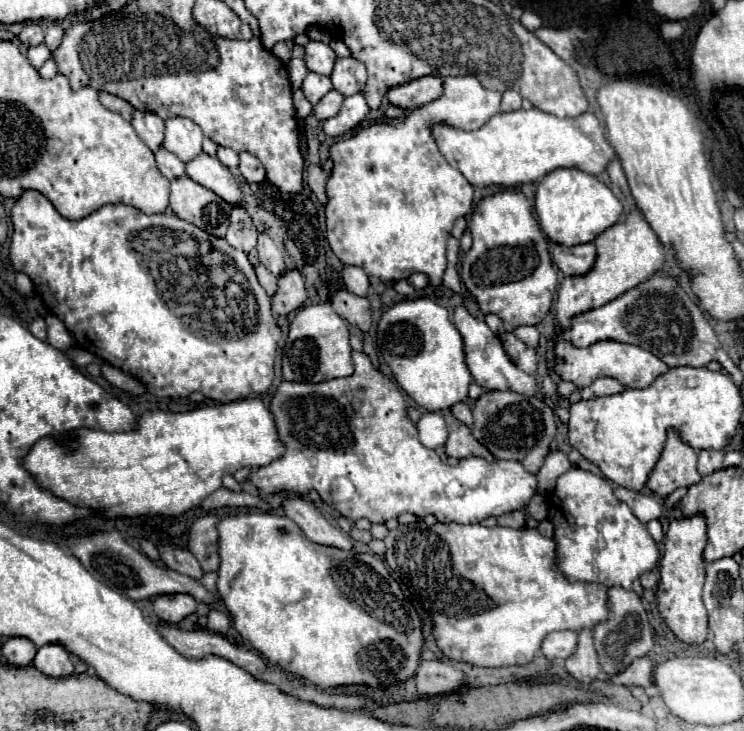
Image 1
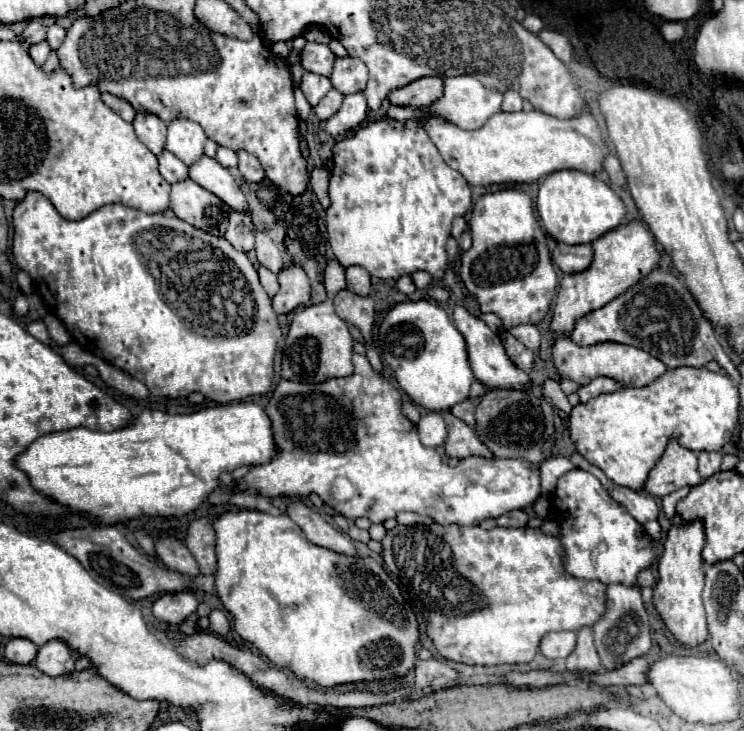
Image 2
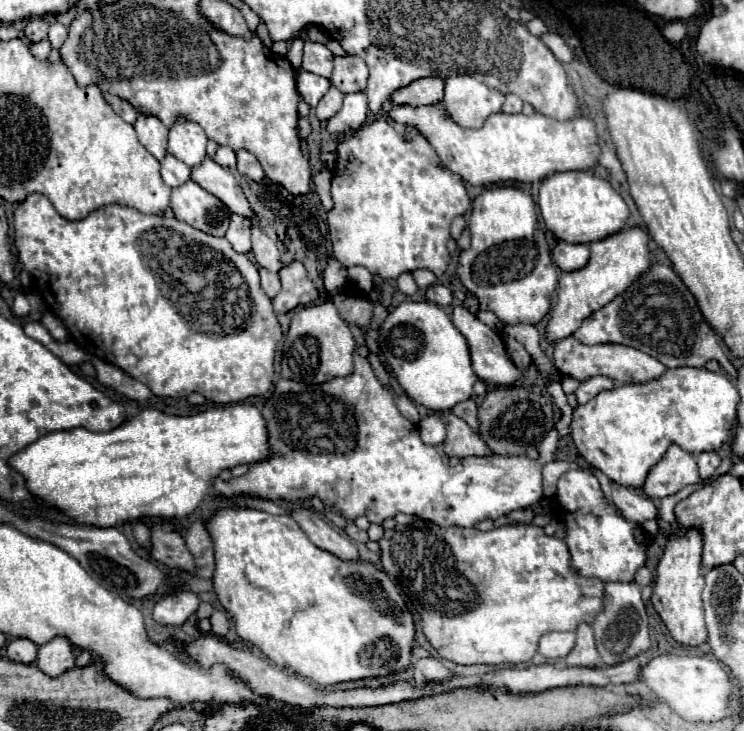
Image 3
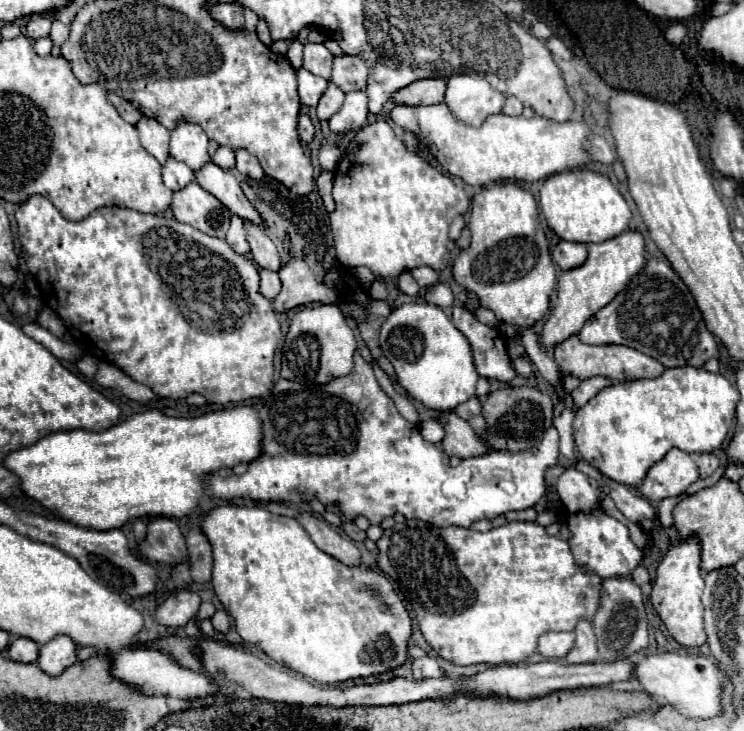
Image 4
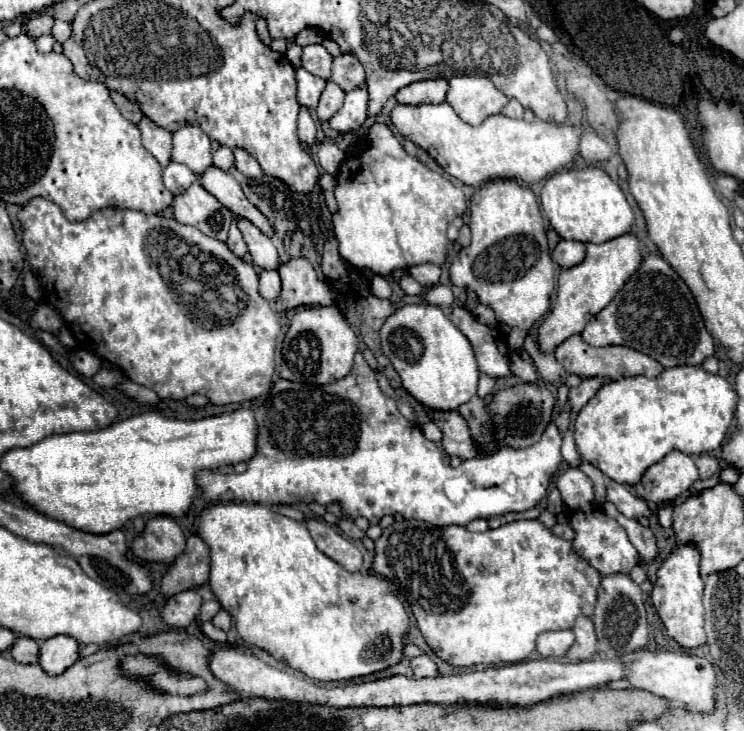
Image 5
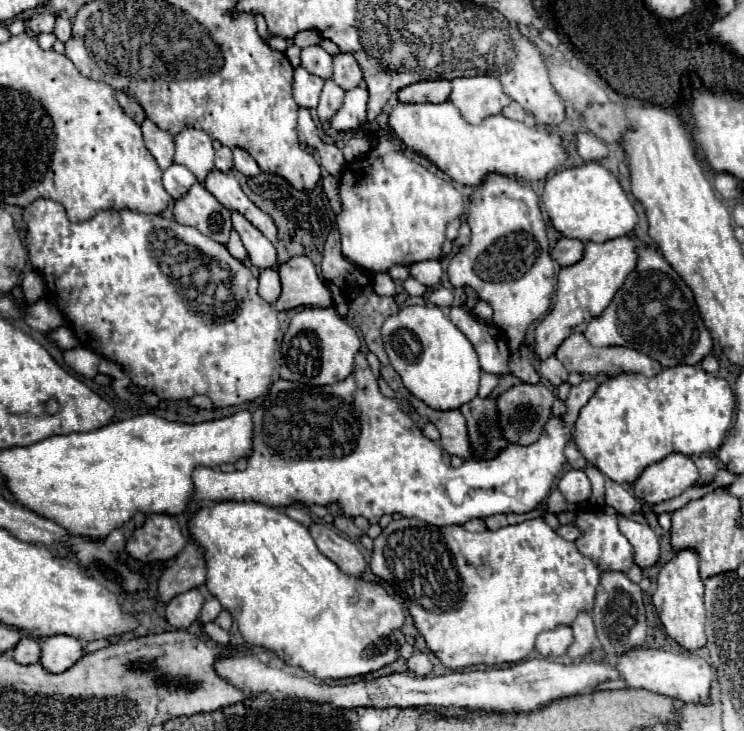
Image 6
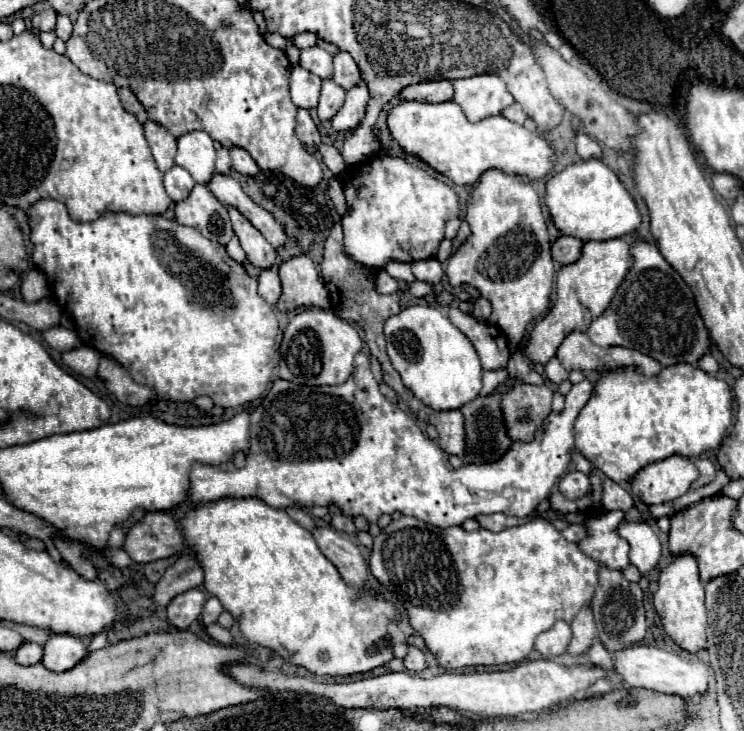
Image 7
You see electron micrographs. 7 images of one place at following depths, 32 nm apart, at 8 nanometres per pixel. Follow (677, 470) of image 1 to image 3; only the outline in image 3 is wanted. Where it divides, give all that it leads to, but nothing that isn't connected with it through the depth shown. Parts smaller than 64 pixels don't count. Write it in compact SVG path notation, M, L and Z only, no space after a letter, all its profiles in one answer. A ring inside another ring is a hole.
M672 444L662 460L648 472L648 478L642 486L642 490L650 498L664 498L670 494L676 494L688 484L702 482L698 474L698 466L694 460L694 454L682 450L678 444Z

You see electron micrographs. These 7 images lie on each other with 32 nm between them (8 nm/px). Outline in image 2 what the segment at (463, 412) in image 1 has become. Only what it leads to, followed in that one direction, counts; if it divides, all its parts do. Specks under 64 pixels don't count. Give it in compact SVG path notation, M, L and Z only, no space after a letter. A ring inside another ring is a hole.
M464 400L464 402L460 402L460 404L454 404L452 408L450 408L450 412L456 416L456 418L460 418L462 422L466 422L466 424L472 428L476 426L476 420L474 420L474 404L470 402L470 400Z

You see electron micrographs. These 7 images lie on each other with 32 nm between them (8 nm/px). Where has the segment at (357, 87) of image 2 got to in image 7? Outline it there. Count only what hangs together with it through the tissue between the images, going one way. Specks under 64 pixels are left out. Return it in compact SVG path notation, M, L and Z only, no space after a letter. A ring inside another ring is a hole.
M338 52L334 56L334 76L332 80L342 86L344 90L354 88L362 78L360 78L360 70L354 62L354 58L348 52Z

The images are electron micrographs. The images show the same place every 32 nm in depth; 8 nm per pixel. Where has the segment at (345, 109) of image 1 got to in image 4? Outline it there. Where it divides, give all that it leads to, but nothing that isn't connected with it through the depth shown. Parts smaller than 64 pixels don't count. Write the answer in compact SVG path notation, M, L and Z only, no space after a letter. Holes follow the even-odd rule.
M348 92L342 108L330 118L328 126L336 134L358 132L368 118L368 96L366 92Z

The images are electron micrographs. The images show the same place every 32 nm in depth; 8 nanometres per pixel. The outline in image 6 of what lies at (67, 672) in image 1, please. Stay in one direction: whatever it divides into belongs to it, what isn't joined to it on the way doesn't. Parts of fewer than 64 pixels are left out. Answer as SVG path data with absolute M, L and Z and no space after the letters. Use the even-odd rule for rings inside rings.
M50 636L40 642L42 654L40 654L40 664L52 672L60 674L68 670L76 660L82 658L82 642L72 636Z

